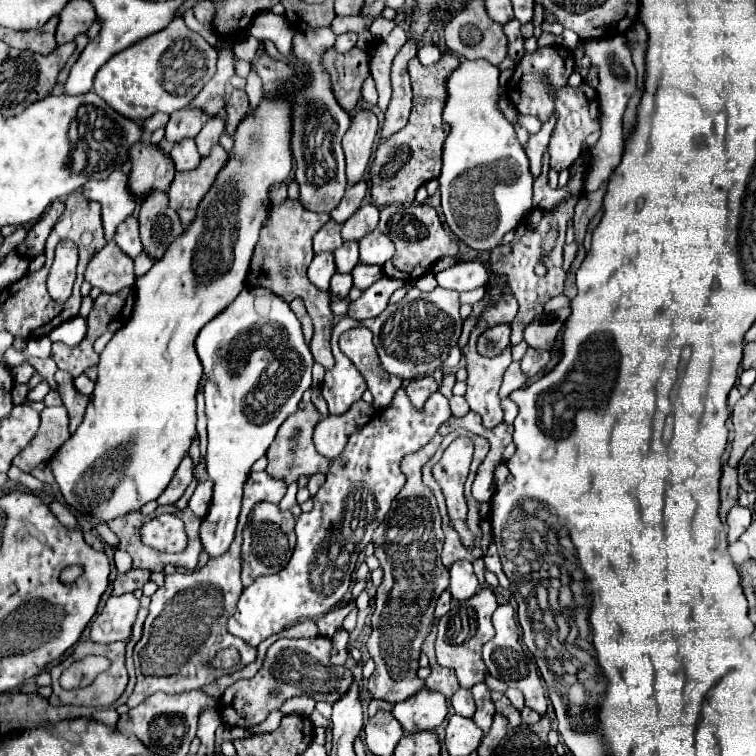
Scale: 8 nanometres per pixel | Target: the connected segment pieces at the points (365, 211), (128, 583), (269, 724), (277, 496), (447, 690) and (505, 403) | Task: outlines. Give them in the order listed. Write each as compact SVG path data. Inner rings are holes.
M363 204L355 216L351 216L347 222L343 222L343 228L341 228L341 234L343 234L343 240L355 240L359 242L365 234L373 232L377 228L377 222L379 222L379 210L377 206L373 204Z
M133 568L125 574L119 574L113 582L113 594L125 594L125 592L133 592L137 588L143 588L143 584L149 580L151 572L143 570L143 568Z
M275 710L275 712L271 712L271 714L267 716L267 720L259 722L257 726L249 726L249 728L245 728L245 730L251 732L251 734L269 734L269 732L273 732L273 730L279 726L281 718L283 718L283 714L281 714L279 710Z
M251 472L245 482L245 496L243 496L243 508L239 514L239 526L245 526L247 516L257 502L267 500L267 502L279 504L285 492L287 492L287 484L283 478L275 478L267 472Z
M433 666L433 672L425 682L427 682L429 690L443 692L445 698L451 698L459 688L455 672L451 668L443 668L443 666Z
M506 397L501 399L501 407L504 412L504 422L512 425L518 414L517 405L509 397Z

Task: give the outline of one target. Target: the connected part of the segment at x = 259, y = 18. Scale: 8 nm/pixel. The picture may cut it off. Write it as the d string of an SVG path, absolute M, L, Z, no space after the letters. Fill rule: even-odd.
M271 10L269 12L259 12L251 20L251 24L249 24L247 30L257 40L271 40L281 54L289 56L289 64L295 64L293 28L289 26L289 22L287 22L285 16L277 16Z

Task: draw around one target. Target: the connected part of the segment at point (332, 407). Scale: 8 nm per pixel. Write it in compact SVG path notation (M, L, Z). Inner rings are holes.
M343 316L333 328L331 348L333 348L333 356L335 356L335 366L325 372L325 380L321 386L321 394L323 394L331 414L347 412L351 408L351 404L361 400L361 394L367 390L367 384L365 384L363 376L359 374L359 370L355 368L355 364L339 350L339 336L343 332L351 330L353 326L357 326L357 322L351 320L349 316Z

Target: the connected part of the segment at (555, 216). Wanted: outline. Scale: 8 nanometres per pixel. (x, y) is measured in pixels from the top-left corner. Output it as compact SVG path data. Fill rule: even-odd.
M583 156L579 158L573 166L571 166L571 180L569 180L569 190L571 190L571 198L557 210L557 212L545 212L545 210L535 210L533 212L533 218L535 218L535 224L539 226L527 226L527 224L521 224L517 228L517 236L511 244L503 244L499 248L495 248L495 252L491 252L491 258L489 258L489 268L493 274L497 276L507 276L509 280L509 288L513 290L517 302L519 302L519 312L515 316L515 320L511 322L511 346L519 344L523 340L523 330L527 324L533 322L535 316L539 316L543 312L543 306L547 300L551 300L553 296L559 296L563 294L563 284L565 284L565 270L561 270L561 264L563 264L563 242L565 242L565 228L567 228L567 220L571 220L573 216L573 208L577 204L577 198L579 198L579 192L583 194L583 176L587 172L587 164L589 164L589 158ZM551 228L557 228L557 240L559 240L559 252L547 252L543 254L543 238L547 236L547 232ZM543 260L543 264L547 266L547 276L539 278L535 276L533 268Z

